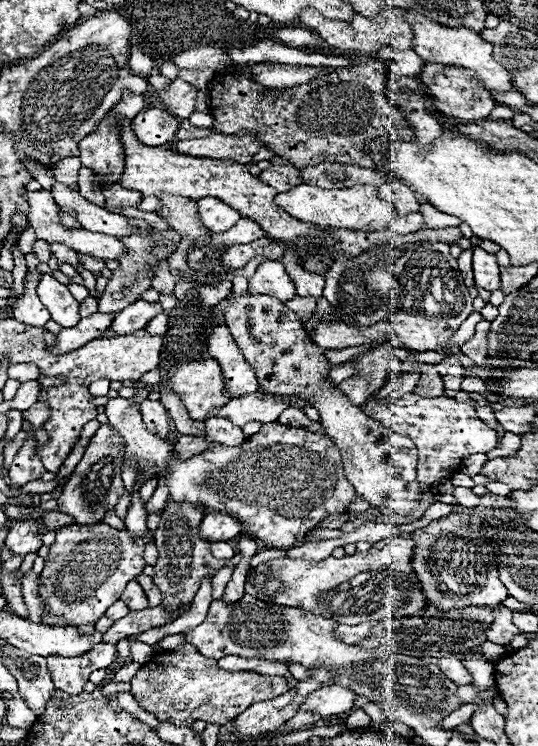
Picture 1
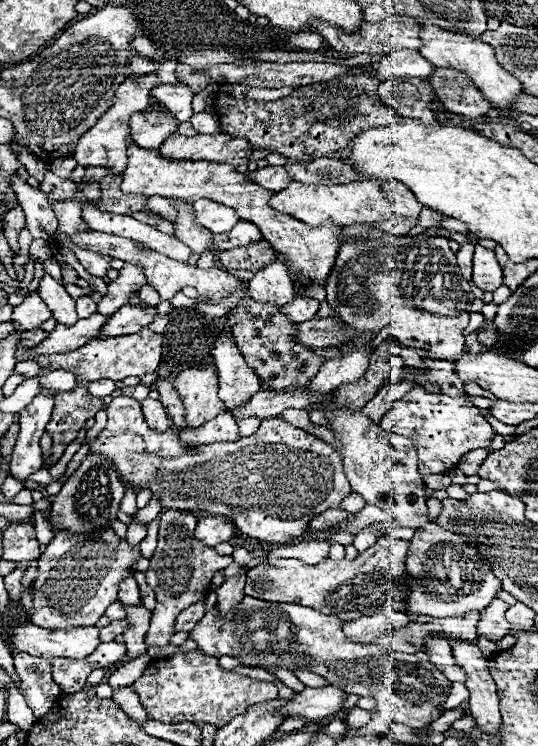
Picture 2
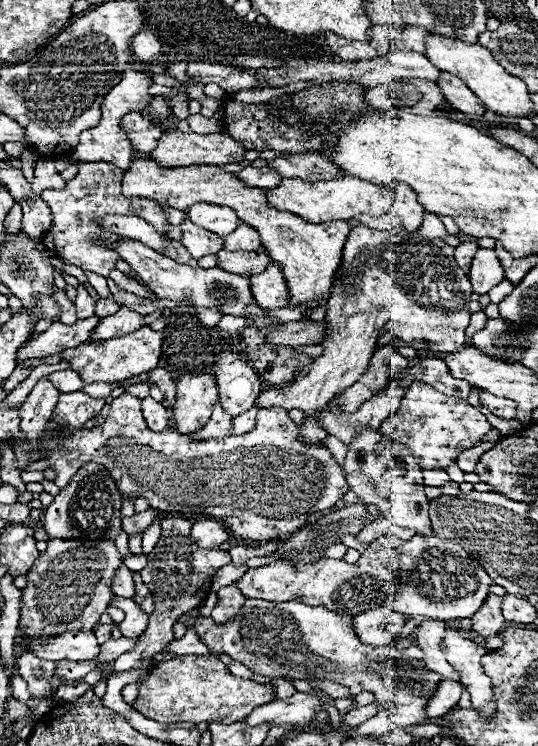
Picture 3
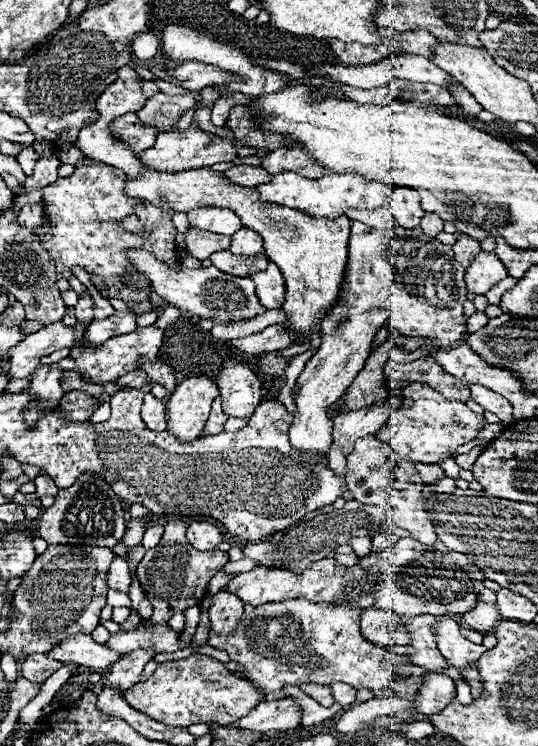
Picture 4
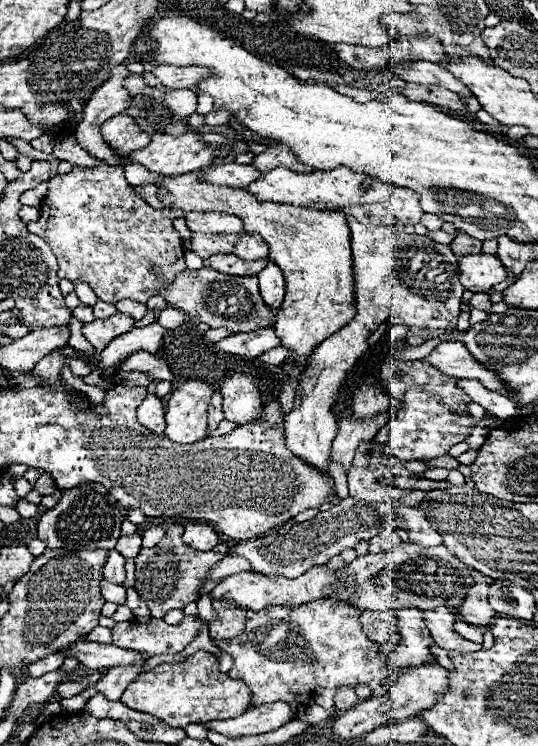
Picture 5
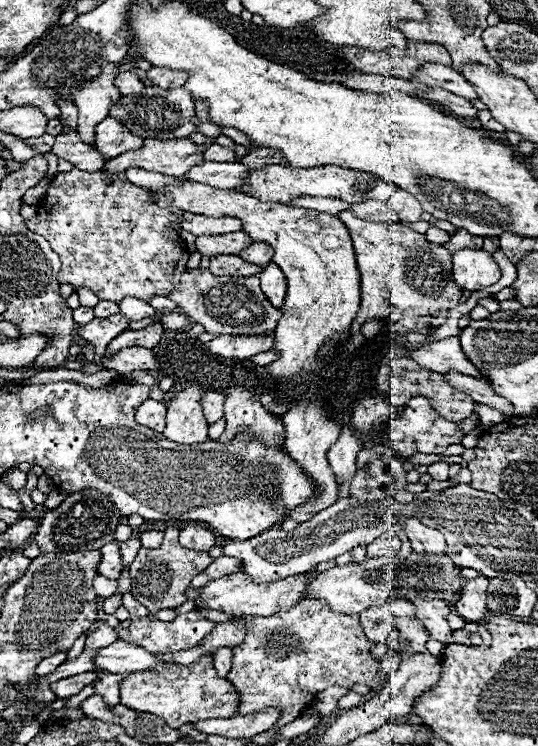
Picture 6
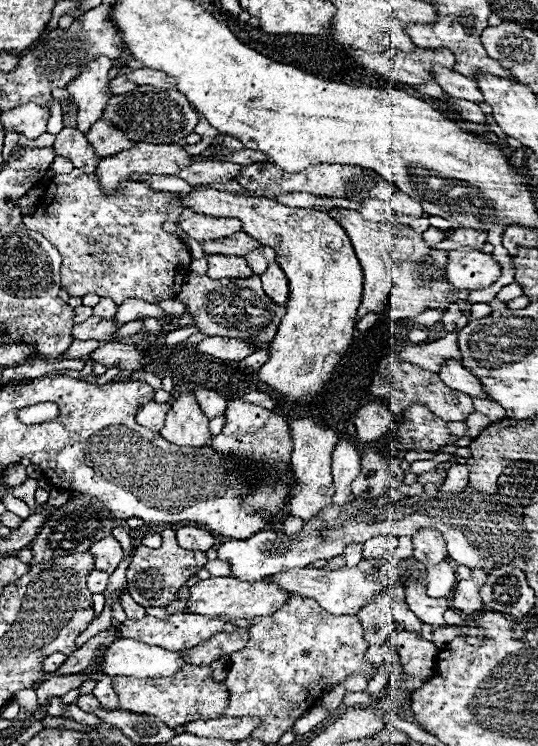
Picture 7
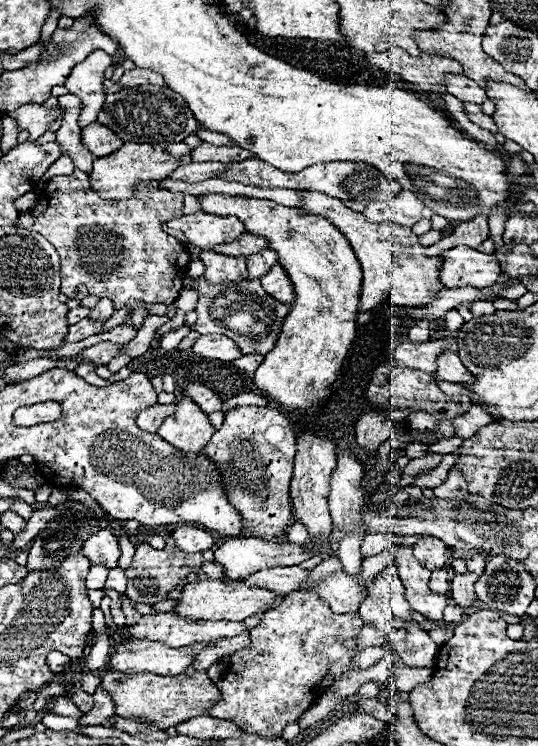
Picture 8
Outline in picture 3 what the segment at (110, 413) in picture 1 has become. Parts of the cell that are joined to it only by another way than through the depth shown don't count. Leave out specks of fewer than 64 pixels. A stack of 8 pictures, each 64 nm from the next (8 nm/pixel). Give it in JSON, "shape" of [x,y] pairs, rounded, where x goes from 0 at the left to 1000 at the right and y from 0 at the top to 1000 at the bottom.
{"shape":[[[227,528],[208,538],[208,547],[190,571],[175,576],[112,576],[104,568],[89,566],[82,584],[71,598],[86,598],[93,606],[93,627],[104,630],[104,651],[119,654],[130,646],[130,638],[145,633],[160,617],[182,617],[204,627],[204,635],[216,646],[234,641],[234,657],[227,660],[238,668],[268,665],[283,681],[297,686],[335,686],[335,689],[383,689],[413,697],[431,713],[446,721],[465,724],[524,724],[554,713],[569,694],[584,686],[617,681],[647,660],[647,649],[636,627],[599,595],[561,595],[554,584],[558,574],[539,563],[532,550],[480,550],[476,574],[454,584],[420,584],[387,592],[349,590],[342,582],[323,576],[283,579],[264,560],[260,536]]]}

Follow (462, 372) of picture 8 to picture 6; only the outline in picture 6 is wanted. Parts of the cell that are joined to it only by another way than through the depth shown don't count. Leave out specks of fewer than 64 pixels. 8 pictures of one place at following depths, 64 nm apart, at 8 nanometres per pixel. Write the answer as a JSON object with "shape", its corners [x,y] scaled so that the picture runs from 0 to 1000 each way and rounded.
{"shape":[[[855,499],[825,501],[825,507],[833,507],[833,512],[844,520],[851,520],[851,523],[866,525],[870,531],[877,531],[881,539],[903,542],[903,544],[911,544],[918,550],[929,550],[941,558],[952,558],[952,542],[941,539],[933,531],[918,531],[918,523],[900,509],[888,509],[888,507],[877,507],[877,504],[862,507]]]}

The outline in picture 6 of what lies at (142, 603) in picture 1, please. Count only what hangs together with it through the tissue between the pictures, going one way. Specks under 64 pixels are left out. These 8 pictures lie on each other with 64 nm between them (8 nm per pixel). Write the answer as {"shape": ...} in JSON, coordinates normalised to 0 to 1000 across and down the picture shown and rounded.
{"shape":[[[204,727],[190,732],[190,753],[182,759],[182,767],[204,777],[219,777],[227,769],[227,745],[219,740],[219,729]]]}

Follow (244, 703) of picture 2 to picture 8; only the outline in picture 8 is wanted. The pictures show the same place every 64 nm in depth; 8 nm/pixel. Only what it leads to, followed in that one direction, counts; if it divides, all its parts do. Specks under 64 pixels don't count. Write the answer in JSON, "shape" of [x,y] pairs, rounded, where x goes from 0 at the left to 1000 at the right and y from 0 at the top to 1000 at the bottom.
{"shape":[[[357,893],[346,895],[346,903],[331,903],[320,909],[309,906],[234,906],[227,901],[193,901],[190,920],[204,928],[208,938],[216,941],[219,960],[249,960],[249,962],[275,962],[286,965],[297,976],[331,973],[361,960],[379,960],[390,954],[390,946],[405,944],[409,925],[387,909],[383,898],[361,898]]]}

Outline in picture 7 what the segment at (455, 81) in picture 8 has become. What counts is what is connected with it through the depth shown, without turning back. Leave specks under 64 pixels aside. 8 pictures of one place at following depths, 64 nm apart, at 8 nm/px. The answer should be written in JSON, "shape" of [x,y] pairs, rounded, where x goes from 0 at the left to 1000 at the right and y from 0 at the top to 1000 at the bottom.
{"shape":[[[803,91],[803,99],[807,99],[807,110],[818,113],[829,126],[874,137],[896,137],[896,123],[888,123],[888,115],[881,113],[877,105],[866,105],[836,91]]]}

